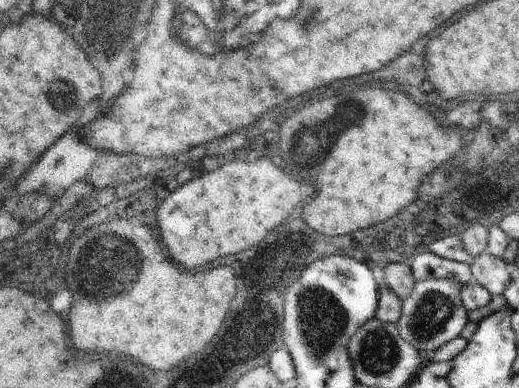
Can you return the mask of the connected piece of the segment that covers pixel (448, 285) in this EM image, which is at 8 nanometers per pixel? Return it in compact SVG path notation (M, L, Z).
M424 280L416 282L412 294L402 302L402 314L398 324L398 334L416 350L434 352L446 342L460 336L468 324L468 310L464 310L460 300L462 284L456 280Z

